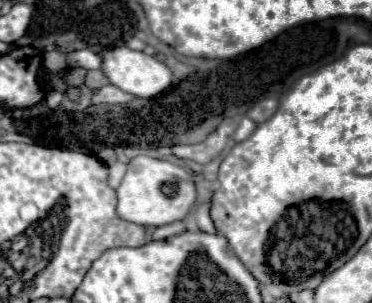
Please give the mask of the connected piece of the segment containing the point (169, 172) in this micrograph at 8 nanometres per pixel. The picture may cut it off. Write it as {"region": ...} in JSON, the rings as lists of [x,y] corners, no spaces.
{"region":[[[135,156],[127,164],[127,172],[117,188],[117,216],[141,226],[165,226],[183,220],[195,204],[193,174],[169,160],[151,156]]]}

